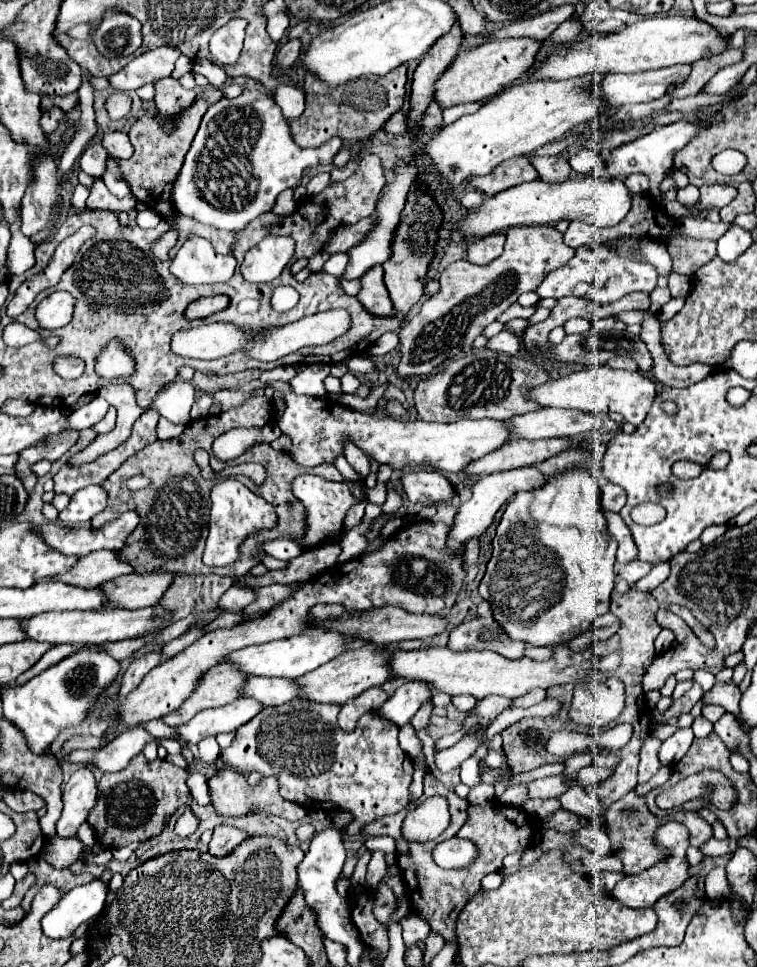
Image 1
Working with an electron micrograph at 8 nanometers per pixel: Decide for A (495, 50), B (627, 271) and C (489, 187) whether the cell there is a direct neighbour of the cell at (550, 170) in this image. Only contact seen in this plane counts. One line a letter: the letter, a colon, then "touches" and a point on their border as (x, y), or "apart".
A: apart
B: apart
C: touches (534, 168)

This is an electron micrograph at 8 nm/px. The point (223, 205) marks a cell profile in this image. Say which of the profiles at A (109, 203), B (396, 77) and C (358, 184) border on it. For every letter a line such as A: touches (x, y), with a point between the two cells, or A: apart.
A: apart
B: touches (309, 147)
C: touches (243, 228)

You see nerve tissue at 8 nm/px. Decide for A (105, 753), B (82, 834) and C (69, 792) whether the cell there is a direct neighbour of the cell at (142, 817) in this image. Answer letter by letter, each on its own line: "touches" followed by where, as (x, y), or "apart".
A: touches (123, 768)
B: touches (93, 829)
C: touches (94, 803)

